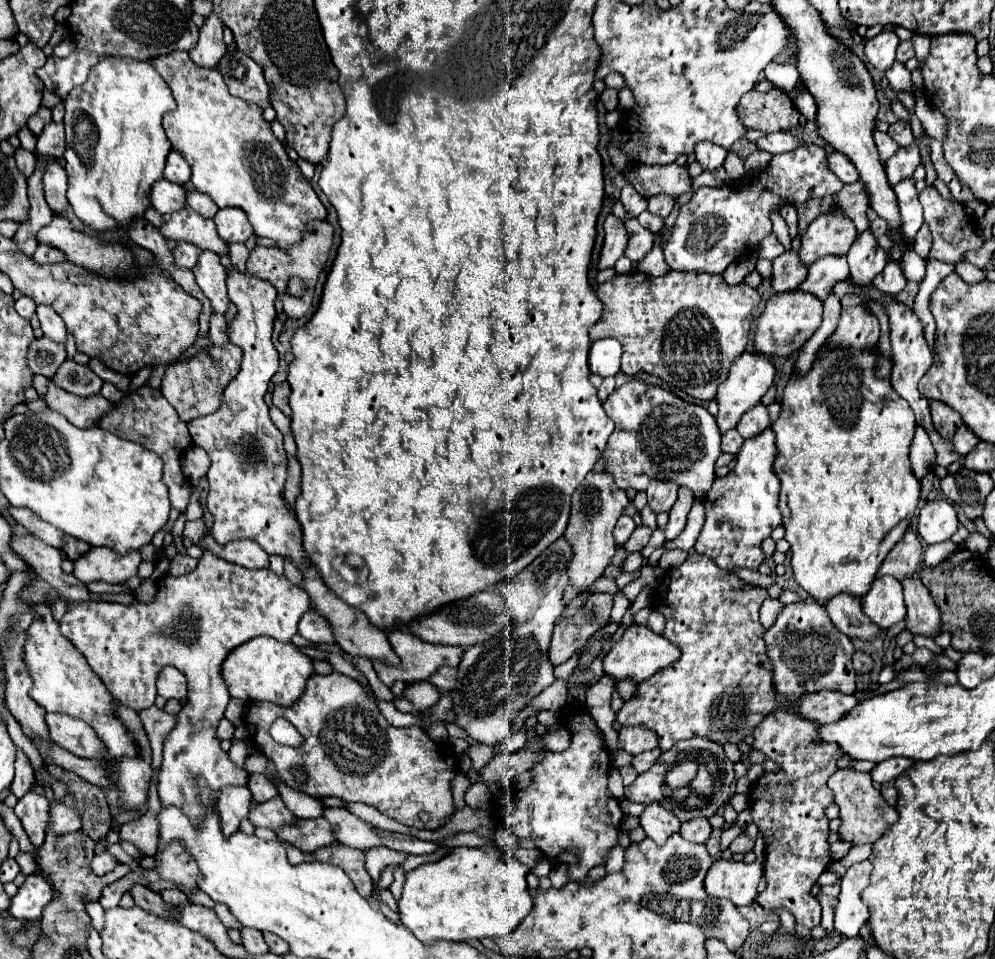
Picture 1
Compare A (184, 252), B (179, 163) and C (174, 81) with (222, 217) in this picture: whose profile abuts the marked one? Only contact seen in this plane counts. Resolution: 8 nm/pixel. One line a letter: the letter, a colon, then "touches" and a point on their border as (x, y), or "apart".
A: apart
B: apart
C: touches (244, 213)

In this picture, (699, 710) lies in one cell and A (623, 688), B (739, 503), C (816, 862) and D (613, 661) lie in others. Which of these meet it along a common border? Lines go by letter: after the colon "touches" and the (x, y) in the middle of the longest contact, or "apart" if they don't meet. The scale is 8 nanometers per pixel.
A: touches (633, 697)
B: touches (713, 561)
C: touches (767, 715)
D: touches (671, 663)

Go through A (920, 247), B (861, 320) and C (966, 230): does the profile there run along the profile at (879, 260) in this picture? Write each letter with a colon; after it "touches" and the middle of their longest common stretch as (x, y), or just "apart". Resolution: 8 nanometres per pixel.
A: apart
B: apart
C: apart

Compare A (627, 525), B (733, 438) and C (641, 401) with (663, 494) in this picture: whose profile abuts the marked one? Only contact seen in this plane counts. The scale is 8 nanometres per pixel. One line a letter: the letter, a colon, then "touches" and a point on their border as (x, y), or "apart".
A: apart
B: apart
C: touches (663, 480)

